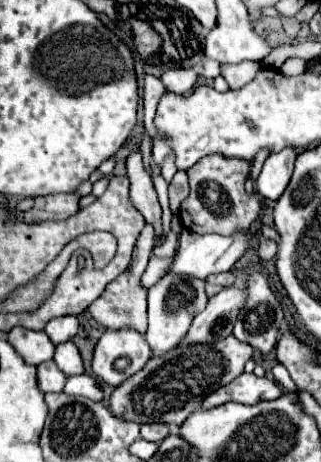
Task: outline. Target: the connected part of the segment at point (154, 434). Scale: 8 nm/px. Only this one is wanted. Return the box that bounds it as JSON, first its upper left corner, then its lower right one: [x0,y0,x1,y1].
[142,423,170,443]

